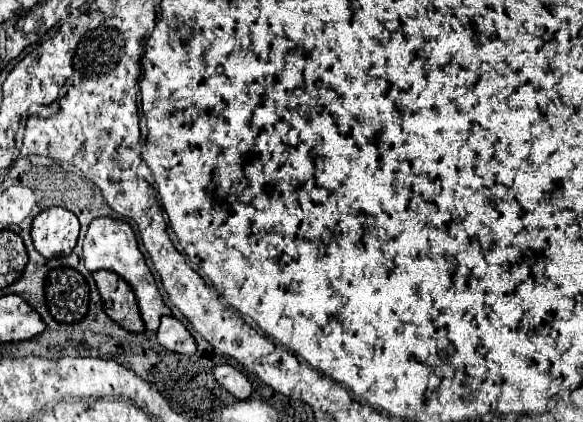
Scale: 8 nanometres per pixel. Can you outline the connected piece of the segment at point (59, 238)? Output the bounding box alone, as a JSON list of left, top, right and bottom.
[32,208,78,258]

